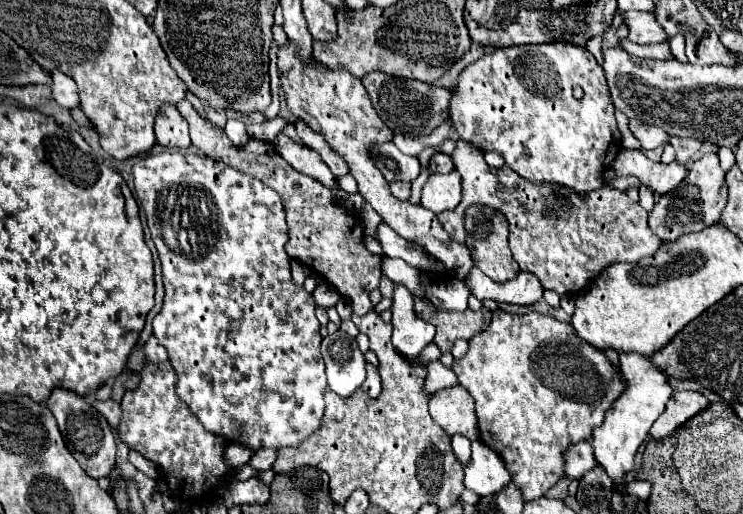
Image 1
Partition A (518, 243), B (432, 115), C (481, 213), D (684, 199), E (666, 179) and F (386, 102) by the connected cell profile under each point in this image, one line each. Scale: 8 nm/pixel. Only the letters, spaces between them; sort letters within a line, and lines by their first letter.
A
B F
C
D
E

